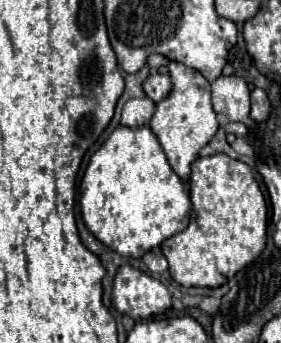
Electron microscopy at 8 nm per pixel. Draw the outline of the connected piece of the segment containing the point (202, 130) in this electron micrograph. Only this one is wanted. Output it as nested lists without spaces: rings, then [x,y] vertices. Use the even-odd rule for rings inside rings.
[[[176,61],[168,65],[168,73],[172,77],[172,91],[168,93],[166,99],[156,103],[150,129],[156,133],[172,169],[186,183],[186,179],[190,177],[190,165],[196,161],[200,149],[206,143],[210,143],[210,139],[216,135],[218,121],[212,109],[208,79],[204,79],[198,71],[192,71],[190,67],[184,67],[182,63]]]

